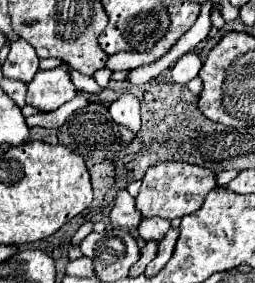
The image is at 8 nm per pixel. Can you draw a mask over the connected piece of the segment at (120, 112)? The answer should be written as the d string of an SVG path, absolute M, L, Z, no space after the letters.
M124 95L110 105L110 117L114 123L128 127L134 135L140 133L140 101L134 95Z

